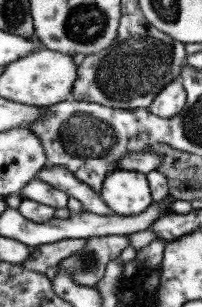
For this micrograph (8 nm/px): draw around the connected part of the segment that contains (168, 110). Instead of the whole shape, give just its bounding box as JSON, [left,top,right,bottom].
[146,78,186,118]

